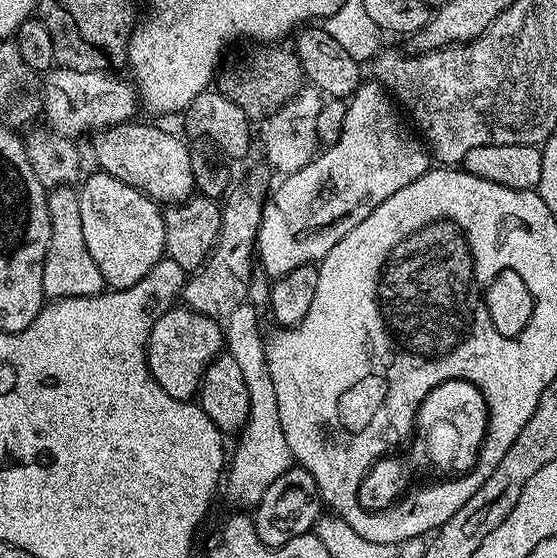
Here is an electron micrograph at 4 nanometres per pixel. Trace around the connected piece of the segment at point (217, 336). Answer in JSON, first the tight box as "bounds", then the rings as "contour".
{"bounds":[147,306,225,400],"contour":[[[173,306],[155,319],[147,343],[147,365],[161,390],[178,400],[191,400],[199,391],[205,370],[225,348],[225,332],[214,316]]]}

